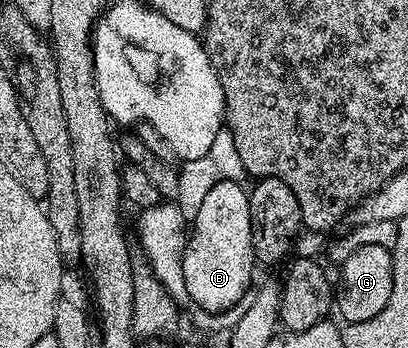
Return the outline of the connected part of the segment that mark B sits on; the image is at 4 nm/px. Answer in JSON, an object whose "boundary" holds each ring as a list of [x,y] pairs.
{"boundary":[[[236,180],[219,181],[213,186],[203,199],[198,216],[191,222],[191,231],[185,242],[183,282],[187,286],[189,300],[197,303],[207,314],[226,312],[228,308],[234,308],[238,302],[246,299],[250,291],[249,283],[253,280],[255,261],[251,242],[251,206],[249,205],[249,192],[241,189],[241,186]]]}

